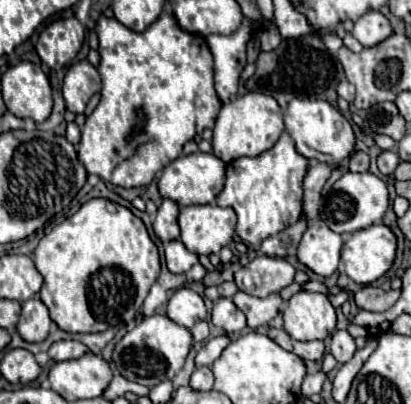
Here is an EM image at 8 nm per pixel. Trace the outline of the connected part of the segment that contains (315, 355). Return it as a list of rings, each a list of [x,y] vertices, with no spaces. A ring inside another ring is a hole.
[[[293,341],[293,353],[305,361],[317,361],[325,353],[323,341]]]

